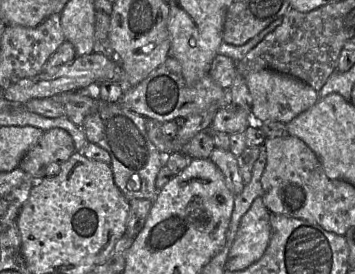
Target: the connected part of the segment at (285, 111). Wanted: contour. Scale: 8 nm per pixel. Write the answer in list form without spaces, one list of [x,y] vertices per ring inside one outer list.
[[[264,69],[252,72],[246,77],[246,83],[252,98],[250,107],[252,121],[278,121],[289,123],[296,116],[313,106],[319,99],[318,91],[295,77]]]

